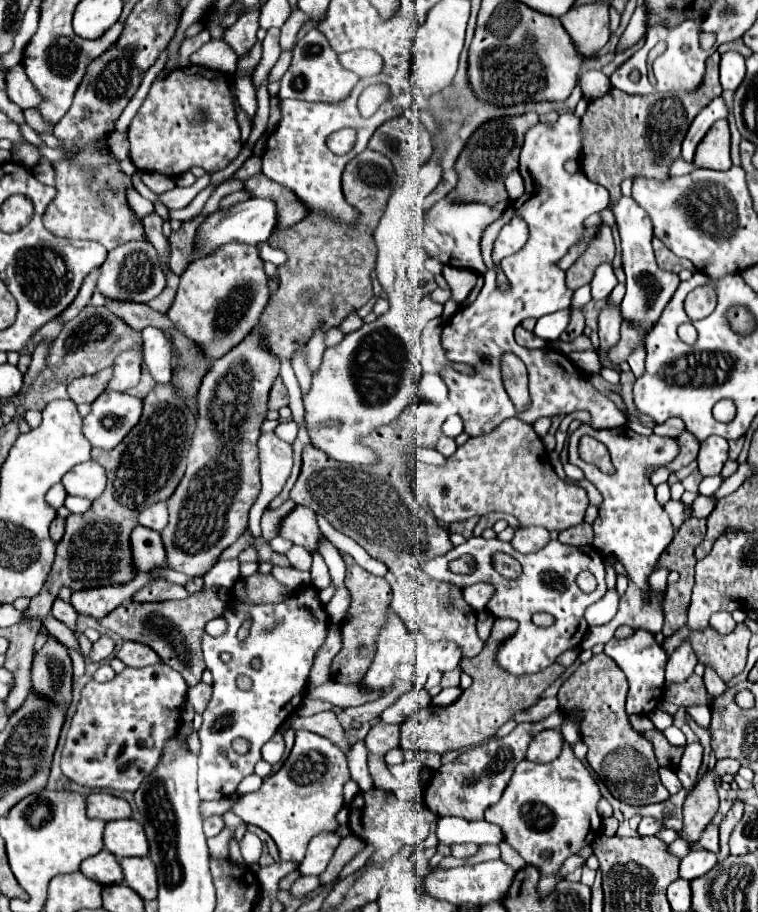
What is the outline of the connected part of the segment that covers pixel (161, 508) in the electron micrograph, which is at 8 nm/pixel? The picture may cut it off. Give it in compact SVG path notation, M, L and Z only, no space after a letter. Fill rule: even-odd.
M157 502L157 504L153 504L153 506L149 506L149 508L145 508L145 510L141 512L139 524L141 524L141 526L147 526L147 528L151 528L151 530L161 532L161 530L165 528L165 524L167 524L167 518L169 518L169 514L167 514L167 504L165 504L165 502Z

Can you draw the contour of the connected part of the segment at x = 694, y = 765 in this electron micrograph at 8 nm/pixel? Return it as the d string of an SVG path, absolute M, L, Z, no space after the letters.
M699 742L685 746L683 758L677 768L677 776L683 784L683 788L687 788L687 790L691 790L695 786L695 778L697 778L699 766L701 766L701 756L703 756L703 746Z

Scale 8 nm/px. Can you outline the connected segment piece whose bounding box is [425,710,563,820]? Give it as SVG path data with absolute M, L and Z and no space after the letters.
M557 710L539 722L519 724L509 736L499 740L489 740L487 744L463 752L457 760L443 764L437 772L433 772L431 782L427 786L427 794L425 794L427 808L437 818L459 816L465 820L483 820L483 812L491 804L497 804L499 798L503 796L503 790L507 788L515 766L525 758L531 738L545 728L559 728L561 724L563 724L563 714Z

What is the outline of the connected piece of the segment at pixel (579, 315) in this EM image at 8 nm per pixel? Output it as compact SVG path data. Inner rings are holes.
M573 308L573 310L571 310L571 320L569 320L569 326L567 326L567 328L565 328L565 332L561 334L561 340L569 342L569 340L577 338L579 334L583 334L583 328L585 328L583 308Z

